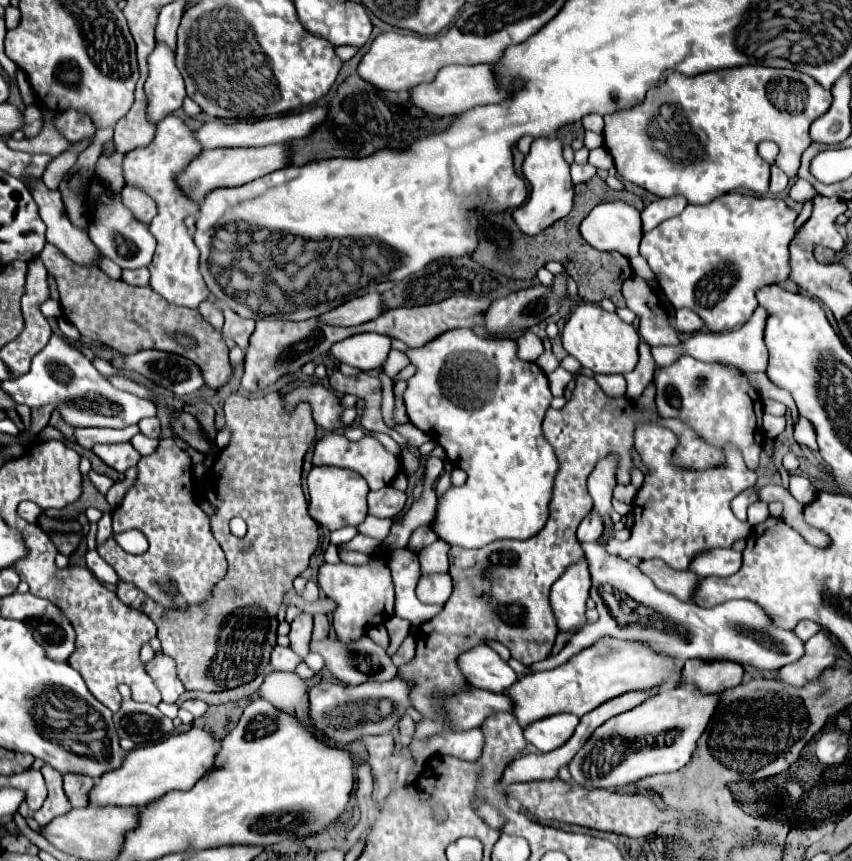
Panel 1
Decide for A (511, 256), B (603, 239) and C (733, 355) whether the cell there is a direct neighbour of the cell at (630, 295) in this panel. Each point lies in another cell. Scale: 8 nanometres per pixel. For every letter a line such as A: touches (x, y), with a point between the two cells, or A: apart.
A: touches (621, 293)
B: apart
C: touches (664, 345)

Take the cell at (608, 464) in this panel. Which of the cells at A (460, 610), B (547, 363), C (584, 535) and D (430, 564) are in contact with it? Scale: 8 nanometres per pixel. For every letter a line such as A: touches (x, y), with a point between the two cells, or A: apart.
A: touches (593, 470)
B: apart
C: touches (597, 513)
D: apart

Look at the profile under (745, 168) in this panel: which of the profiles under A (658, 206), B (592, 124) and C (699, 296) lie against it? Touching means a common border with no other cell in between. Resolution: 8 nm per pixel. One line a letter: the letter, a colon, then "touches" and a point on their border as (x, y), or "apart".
A: touches (676, 194)
B: touches (604, 124)
C: touches (717, 197)

